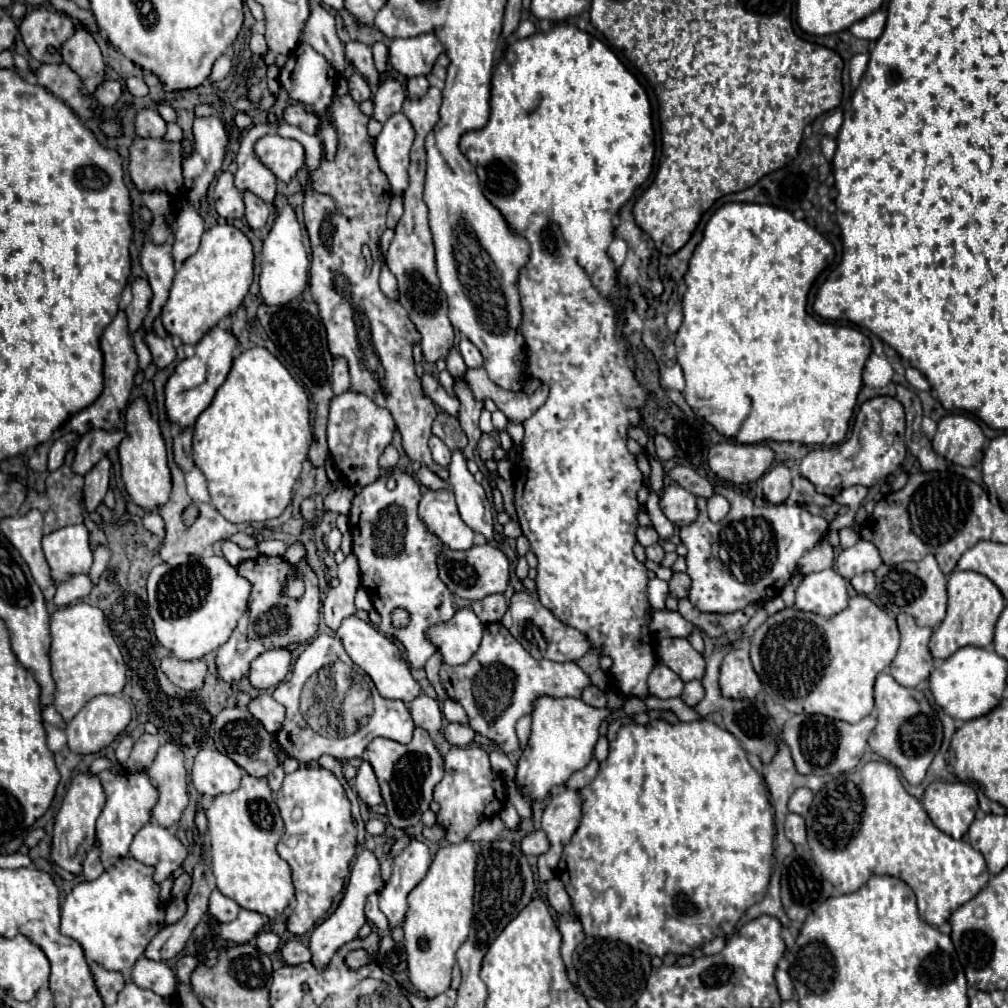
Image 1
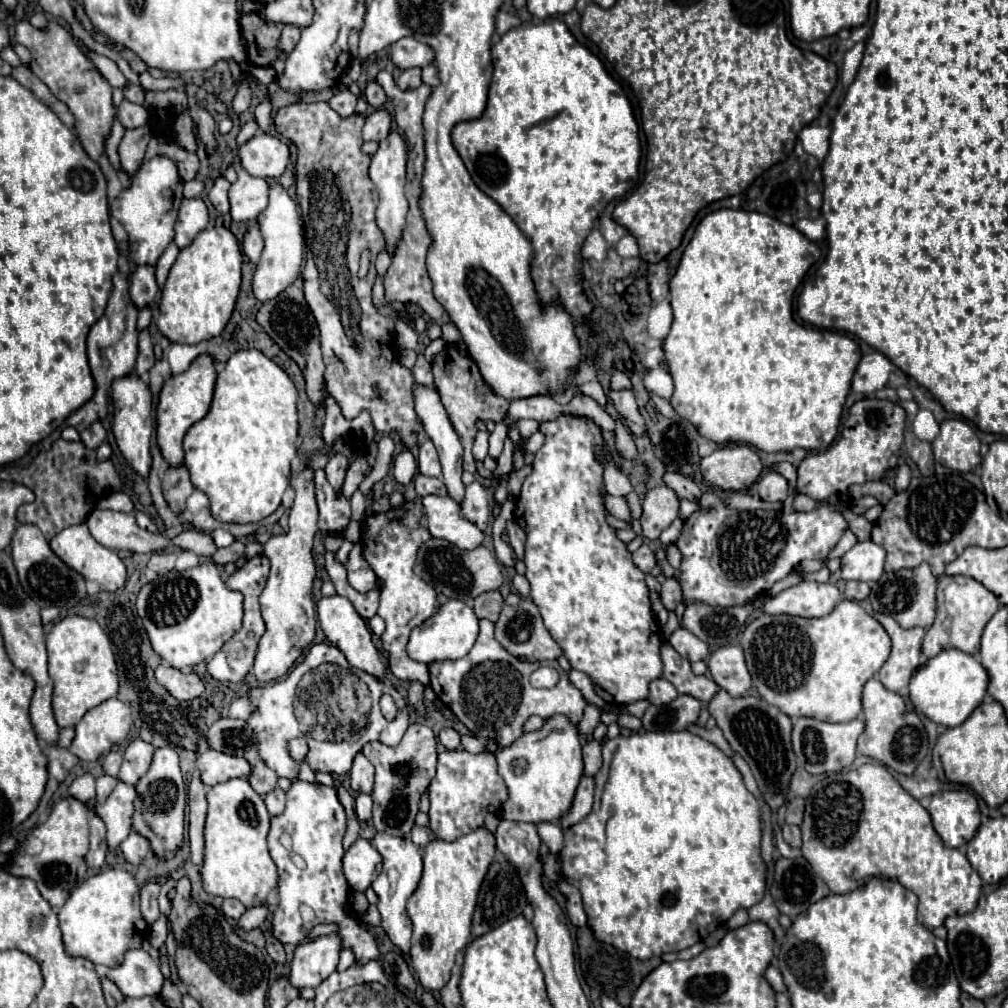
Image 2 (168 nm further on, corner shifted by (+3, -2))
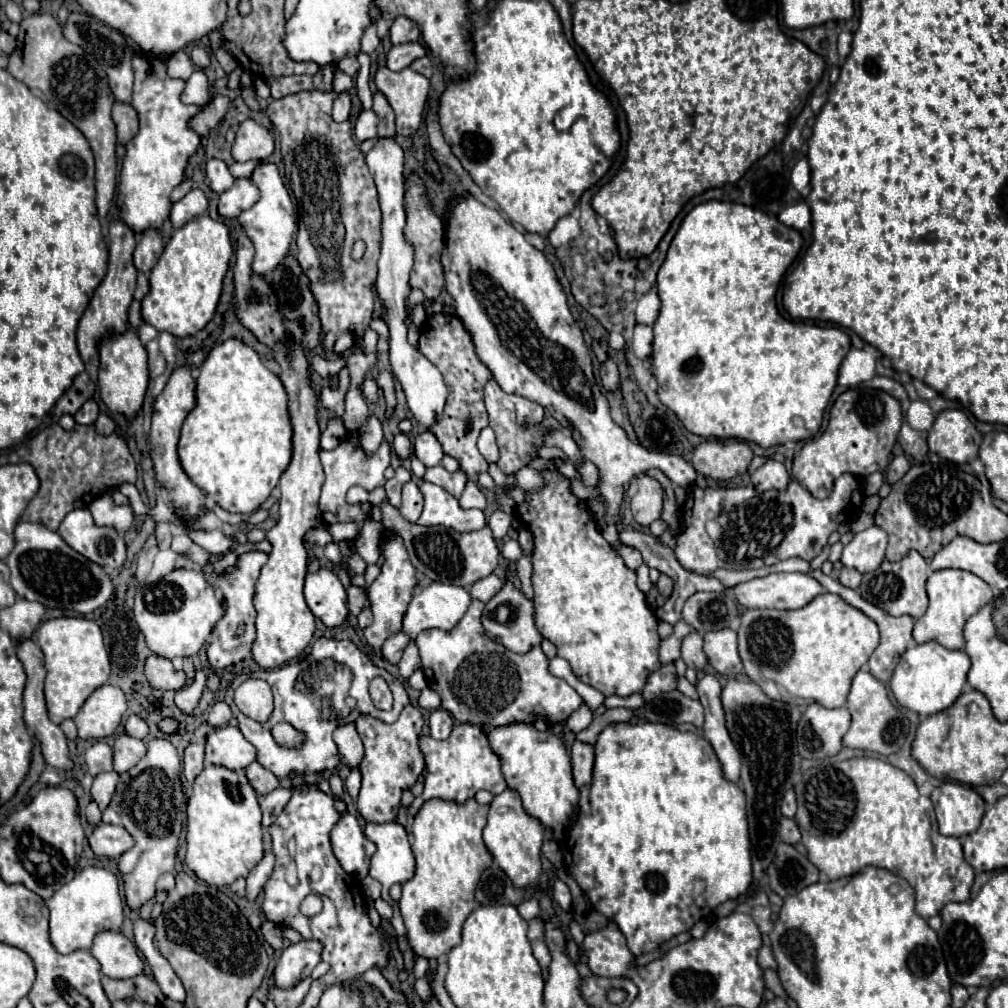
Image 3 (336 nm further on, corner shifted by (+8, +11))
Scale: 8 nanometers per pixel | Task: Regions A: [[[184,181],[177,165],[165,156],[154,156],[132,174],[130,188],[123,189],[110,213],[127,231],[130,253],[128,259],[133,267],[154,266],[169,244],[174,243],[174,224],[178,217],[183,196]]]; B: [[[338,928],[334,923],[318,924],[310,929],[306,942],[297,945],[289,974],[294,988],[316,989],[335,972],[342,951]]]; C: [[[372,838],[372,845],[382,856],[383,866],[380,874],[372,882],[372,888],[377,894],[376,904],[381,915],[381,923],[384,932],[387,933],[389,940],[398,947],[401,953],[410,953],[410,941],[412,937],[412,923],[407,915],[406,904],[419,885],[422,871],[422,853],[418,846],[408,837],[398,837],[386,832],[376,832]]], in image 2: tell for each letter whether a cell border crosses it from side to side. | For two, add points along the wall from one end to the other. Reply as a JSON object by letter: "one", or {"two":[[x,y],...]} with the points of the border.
{"A":"one","B":{"two":[[337,931],[331,931],[325,935],[308,939]]},"C":"one"}

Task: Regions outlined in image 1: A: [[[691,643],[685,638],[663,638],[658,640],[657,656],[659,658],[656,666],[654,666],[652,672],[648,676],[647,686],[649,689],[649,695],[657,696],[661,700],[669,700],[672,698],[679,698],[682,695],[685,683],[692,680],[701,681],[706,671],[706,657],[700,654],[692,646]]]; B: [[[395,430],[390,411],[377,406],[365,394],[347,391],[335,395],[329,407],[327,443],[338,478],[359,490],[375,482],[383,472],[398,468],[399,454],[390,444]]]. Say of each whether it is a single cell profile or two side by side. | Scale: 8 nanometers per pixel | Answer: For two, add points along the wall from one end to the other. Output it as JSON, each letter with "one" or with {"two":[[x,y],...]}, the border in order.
{"A":{"two":[[658,662],[669,667],[685,682]]},"B":{"two":[[390,444],[381,452],[378,459],[379,468],[382,473]]}}

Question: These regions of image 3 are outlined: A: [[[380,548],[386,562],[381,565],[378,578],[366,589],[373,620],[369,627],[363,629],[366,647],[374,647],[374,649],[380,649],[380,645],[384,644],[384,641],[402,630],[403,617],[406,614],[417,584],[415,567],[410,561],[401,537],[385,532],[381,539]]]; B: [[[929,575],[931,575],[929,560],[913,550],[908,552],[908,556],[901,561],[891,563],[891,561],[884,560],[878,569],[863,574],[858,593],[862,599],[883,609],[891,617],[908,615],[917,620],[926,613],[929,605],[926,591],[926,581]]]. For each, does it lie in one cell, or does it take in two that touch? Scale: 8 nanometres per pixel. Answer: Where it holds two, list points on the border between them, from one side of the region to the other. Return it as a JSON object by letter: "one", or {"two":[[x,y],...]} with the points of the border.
{"A":"one","B":"one"}

